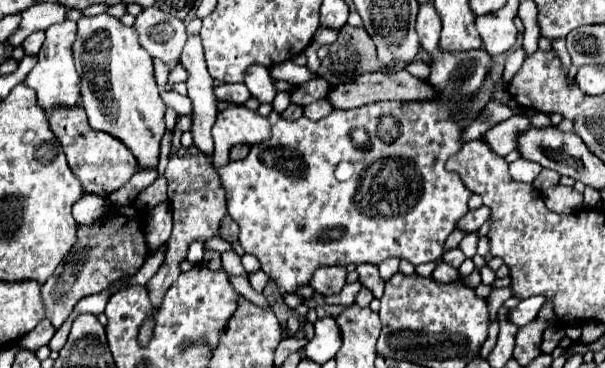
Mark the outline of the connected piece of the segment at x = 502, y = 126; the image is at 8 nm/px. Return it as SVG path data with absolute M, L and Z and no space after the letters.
M518 115L518 117L510 117L498 125L494 125L492 129L488 129L482 139L488 139L488 145L492 145L494 153L500 153L502 157L506 157L510 151L514 151L516 147L516 137L526 131L530 127L530 121L526 115Z

